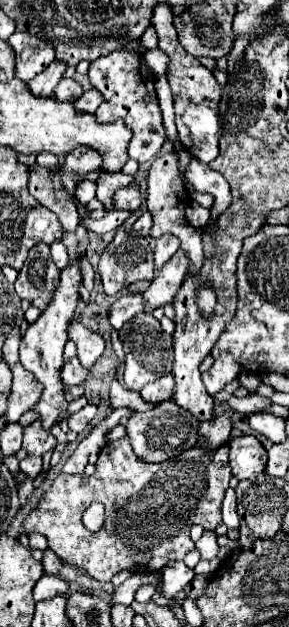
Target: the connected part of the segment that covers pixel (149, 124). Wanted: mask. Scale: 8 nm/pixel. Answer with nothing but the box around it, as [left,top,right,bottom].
[87,49,165,163]

